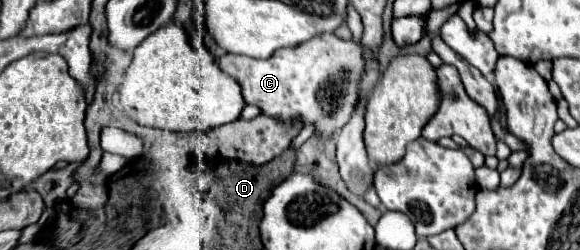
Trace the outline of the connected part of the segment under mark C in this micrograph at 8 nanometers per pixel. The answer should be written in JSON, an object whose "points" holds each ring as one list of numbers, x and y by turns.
{"points":[[320,33,298,47,278,49,266,61,228,53,218,57,216,65,242,85,244,101,256,105,262,115,282,123,298,121,302,127,314,125,314,133,326,141,338,137,340,129,356,113,362,75,366,73,364,51,360,41,344,41,336,33]]}

